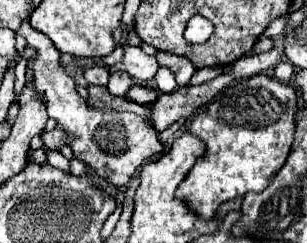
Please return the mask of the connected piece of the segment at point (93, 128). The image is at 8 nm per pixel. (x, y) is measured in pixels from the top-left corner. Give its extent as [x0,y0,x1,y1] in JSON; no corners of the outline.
[20,20,164,188]

